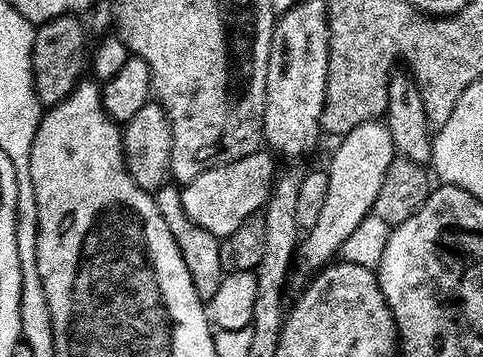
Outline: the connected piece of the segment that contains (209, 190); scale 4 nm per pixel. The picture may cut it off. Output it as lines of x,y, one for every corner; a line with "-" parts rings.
257,150
198,174
198,178
180,188
182,210
186,210
186,218
202,226
202,230
210,230
210,234
215,236
223,238
234,234
242,222
257,215
268,201
272,185
278,179
275,162
271,151

